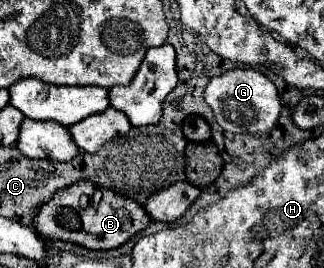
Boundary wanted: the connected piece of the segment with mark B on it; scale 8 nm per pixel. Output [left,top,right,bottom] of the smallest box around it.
[34,179,150,249]

